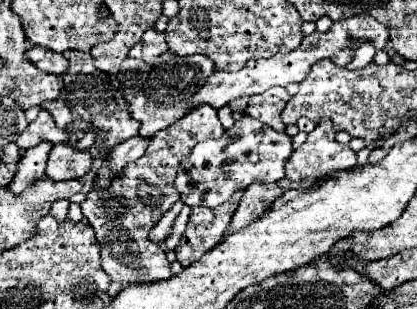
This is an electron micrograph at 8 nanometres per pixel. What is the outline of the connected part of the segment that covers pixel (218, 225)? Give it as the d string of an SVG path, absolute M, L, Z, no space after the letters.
M242 191L232 195L232 199L228 203L224 203L216 209L208 209L208 207L194 207L192 209L186 233L176 249L176 259L182 263L182 267L188 267L194 263L192 255L198 245L202 245L206 241L208 249L212 249L212 245L216 245L216 241L222 239L240 199L242 199Z

